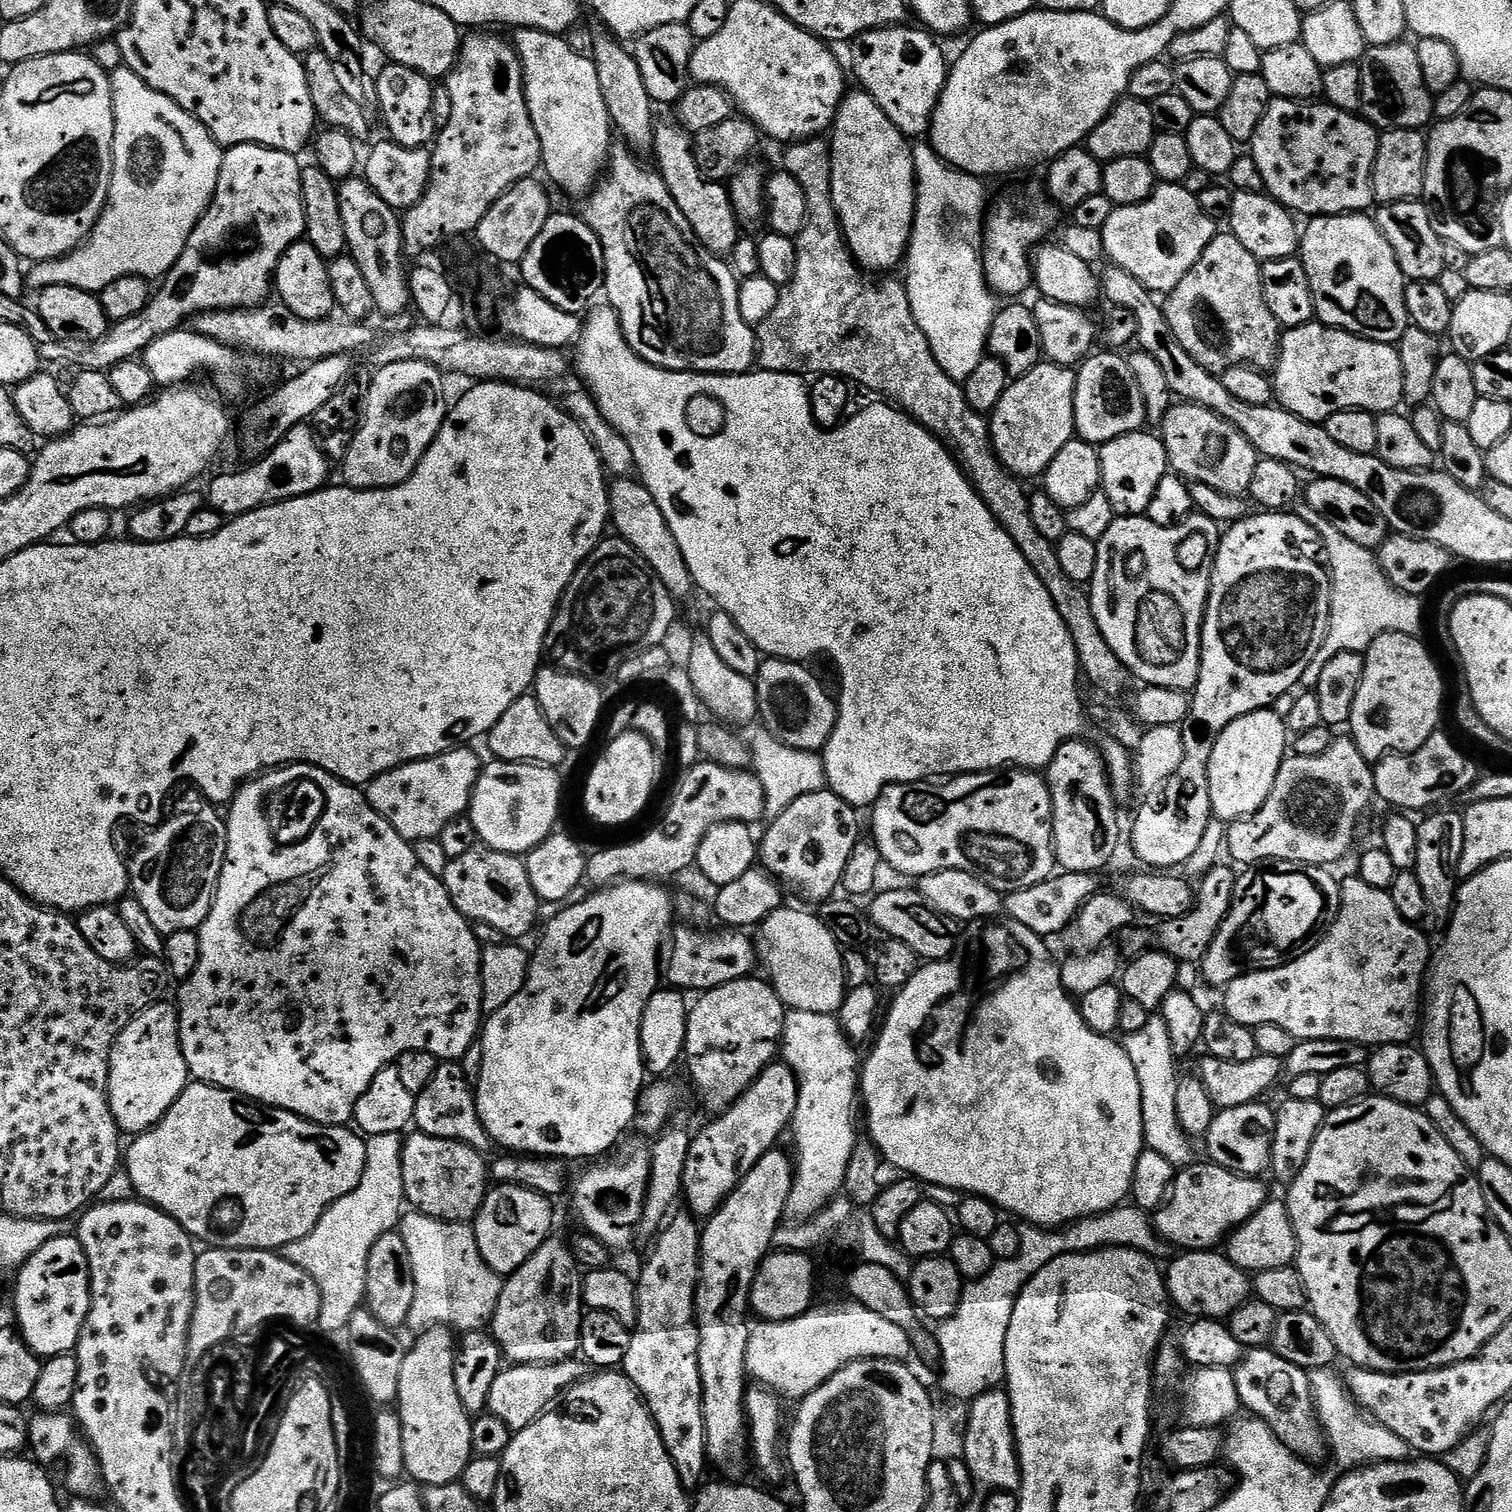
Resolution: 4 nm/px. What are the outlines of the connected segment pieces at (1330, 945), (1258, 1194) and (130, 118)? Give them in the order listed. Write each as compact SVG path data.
M1358 878L1345 879L1340 894L1340 911L1322 939L1287 964L1250 970L1244 976L1234 978L1234 982L1223 989L1222 1010L1234 1018L1234 1022L1242 1022L1247 1028L1267 1024L1291 1028L1297 1041L1326 1038L1365 1046L1408 1044L1422 1024L1422 993L1430 968L1428 940L1420 930L1398 914L1391 891L1366 886L1366 882Z
M1193 1162L1177 1171L1176 1180L1172 1183L1172 1190L1168 1194L1167 1200L1164 1201L1163 1204L1160 1205L1159 1208L1156 1209L1154 1213L1154 1227L1158 1235L1160 1235L1165 1242L1169 1244L1173 1249L1176 1250L1187 1250L1189 1252L1206 1252L1217 1247L1216 1243L1223 1241L1225 1237L1229 1235L1233 1230L1242 1227L1245 1222L1251 1218L1252 1215L1262 1205L1268 1203L1270 1199L1270 1193L1268 1193L1268 1188L1263 1183L1265 1182L1263 1179L1257 1178L1255 1176L1239 1176L1238 1174L1234 1174L1230 1170L1226 1170L1222 1166L1218 1166L1217 1164L1213 1164L1211 1162L1203 1162L1204 1164L1199 1164L1199 1162Z
M123 66L115 68L110 73L110 79L114 106L114 150L108 201L83 244L64 256L33 263L27 269L26 284L29 289L74 286L83 292L98 294L110 286L110 282L118 282L118 278L163 278L176 265L190 234L212 205L224 152L206 126L182 110L182 106L166 98L166 94L154 90L146 81L138 78L134 70Z

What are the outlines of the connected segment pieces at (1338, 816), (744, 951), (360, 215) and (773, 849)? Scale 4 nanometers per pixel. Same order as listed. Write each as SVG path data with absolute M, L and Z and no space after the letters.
M1350 738L1333 739L1326 754L1318 754L1314 758L1289 755L1278 770L1274 790L1270 790L1260 809L1253 816L1231 821L1227 825L1227 855L1232 855L1231 859L1240 866L1255 866L1266 860L1332 866L1335 860L1342 859L1351 850L1352 843L1356 840L1356 831L1360 828L1360 819L1367 814L1368 807L1371 806L1372 800L1374 801L1376 787L1372 777L1373 771L1373 765Z
M680 926L671 933L672 949L666 952L666 980L676 990L693 988L696 994L703 994L710 988L717 988L726 982L743 980L753 975L752 967L758 964L758 948L747 931L719 930L704 933L696 926Z
M348 178L339 185L342 222L346 226L347 255L358 262L366 283L370 285L370 294L375 311L396 316L412 303L408 289L409 269L404 268L404 239L402 238L402 220L397 209L386 206L382 198L363 178Z
M831 790L806 794L767 825L764 840L762 836L758 844L759 863L781 885L804 892L806 899L827 901L835 893L832 891L841 887L846 862L850 862L854 846L862 839L856 816L857 809Z

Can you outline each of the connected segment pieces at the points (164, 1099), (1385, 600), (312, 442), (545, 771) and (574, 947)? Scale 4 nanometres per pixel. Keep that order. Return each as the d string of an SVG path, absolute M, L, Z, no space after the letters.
M153 1002L132 1017L132 1021L124 1027L122 1034L117 1038L110 1054L108 1101L110 1110L116 1119L116 1125L124 1134L128 1134L128 1132L139 1134L154 1127L164 1117L166 1110L170 1110L170 1106L174 1106L174 1102L182 1094L182 1090L190 1083L186 1058L182 1054L180 1045L180 1014L177 1005L160 1003Z
M1305 507L1302 515L1313 533L1324 539L1324 548L1328 551L1326 568L1332 581L1328 633L1318 654L1314 654L1314 662L1306 666L1306 674L1302 681L1305 689L1315 690L1323 668L1334 659L1334 654L1343 652L1363 654L1368 651L1374 638L1387 632L1419 637L1420 627L1424 624L1424 608L1420 605L1421 597L1406 594L1388 581L1386 574L1380 568L1377 553L1373 549L1358 546L1358 542L1350 542L1346 534L1338 534L1338 530L1334 530L1334 526L1330 526L1330 522L1322 518L1322 514L1314 514L1314 510Z
M309 423L294 427L274 450L249 464L252 465L236 472L222 474L211 482L210 488L206 490L209 507L231 518L278 501L319 492L327 485L332 467Z
M493 759L480 769L480 777L472 791L470 815L474 830L478 830L480 844L495 852L527 854L552 835L560 816L560 776L555 767L543 764L511 764L505 760Z
M646 880L617 882L607 888L593 891L588 900L582 902L581 905L570 906L562 910L552 920L547 921L543 925L545 927L544 937L541 938L536 952L534 948L534 955L528 965L528 977L524 983L524 989L518 994L514 994L514 998L510 998L510 1002L506 1002L506 1006L502 1006L502 1010L491 1013L483 1021L482 1035L478 1040L482 1046L482 1070L475 1081L474 1091L478 1114L481 1122L484 1123L484 1129L488 1131L489 1137L495 1143L497 1140L504 1147L501 1149L511 1150L516 1154L563 1158L568 1162L584 1160L587 1156L600 1158L611 1153L617 1147L621 1137L625 1135L623 1132L628 1127L630 1129L633 1127L640 1102L640 1093L646 1084L646 1079L644 1080L644 1076L646 1077L644 1055L640 1049L642 1014L646 1010L650 998L658 990L659 984L656 983L662 980L662 948L660 952L660 943L663 940L665 943L666 937L673 927L672 916L674 920L674 896L673 893L668 893L664 888L667 887L663 883Z

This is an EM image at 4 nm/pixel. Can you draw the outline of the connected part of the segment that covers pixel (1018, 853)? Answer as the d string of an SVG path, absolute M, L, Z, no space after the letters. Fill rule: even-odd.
M1036 770L969 772L943 782L890 784L871 812L870 836L880 851L881 861L904 876L919 878L951 868L966 870L991 880L1001 893L1007 894L1048 879L1057 867L1052 845L1052 795L1047 779Z

